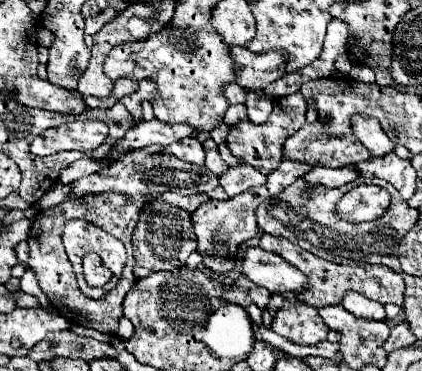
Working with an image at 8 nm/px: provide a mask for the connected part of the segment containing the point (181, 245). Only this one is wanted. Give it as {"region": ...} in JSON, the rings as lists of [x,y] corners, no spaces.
{"region":[[[151,201],[139,211],[139,221],[133,235],[135,247],[135,277],[149,277],[155,271],[173,271],[183,267],[187,257],[195,251],[195,233],[191,233],[191,215],[185,209],[175,209],[165,201]]]}

